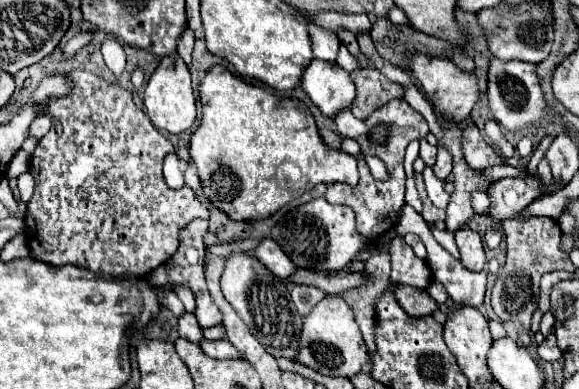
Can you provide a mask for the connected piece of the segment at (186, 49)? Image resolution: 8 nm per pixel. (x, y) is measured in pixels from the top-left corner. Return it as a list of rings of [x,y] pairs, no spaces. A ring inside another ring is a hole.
[[[190,28],[184,30],[184,36],[180,36],[180,44],[178,44],[178,56],[190,64],[192,60],[192,48],[194,48],[194,34]]]

